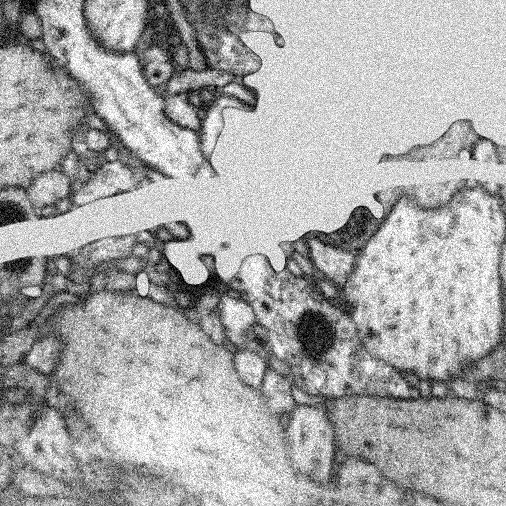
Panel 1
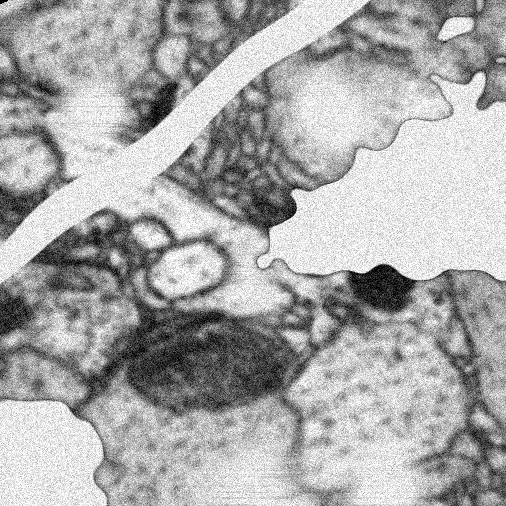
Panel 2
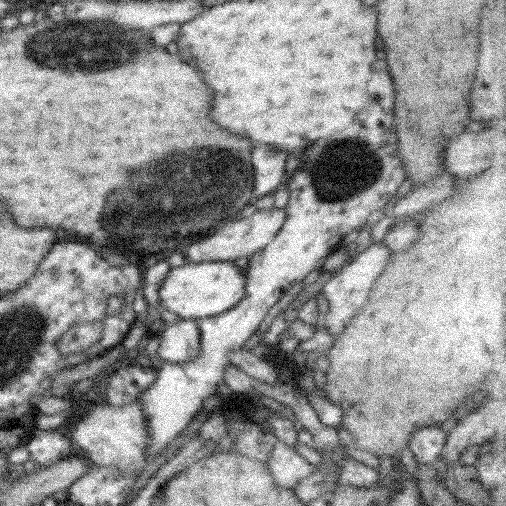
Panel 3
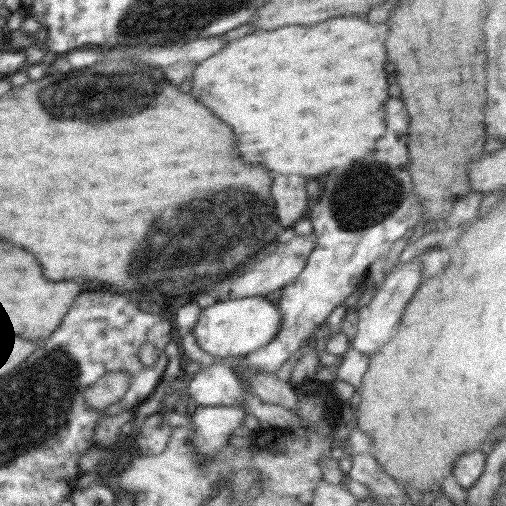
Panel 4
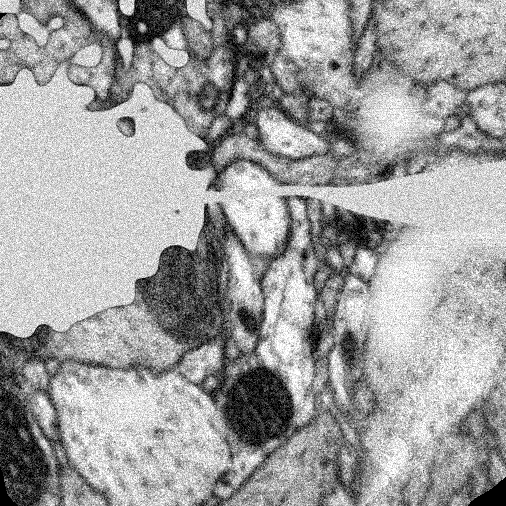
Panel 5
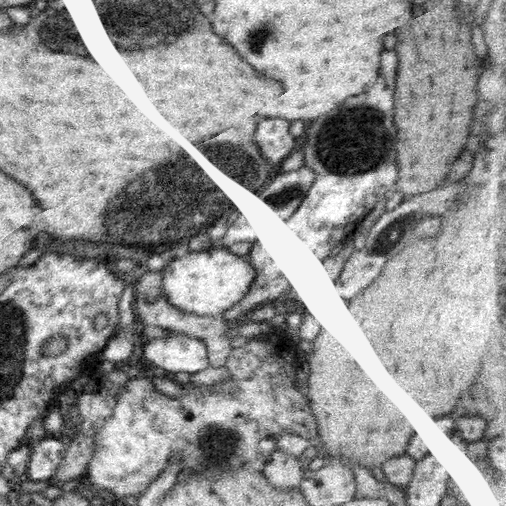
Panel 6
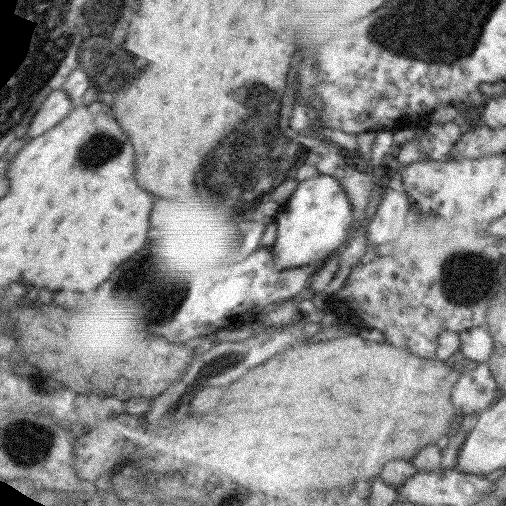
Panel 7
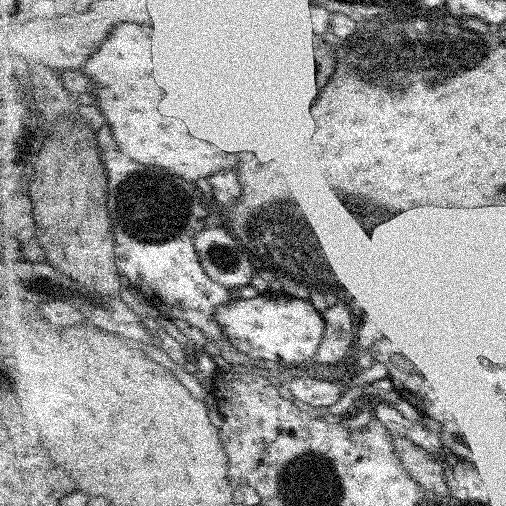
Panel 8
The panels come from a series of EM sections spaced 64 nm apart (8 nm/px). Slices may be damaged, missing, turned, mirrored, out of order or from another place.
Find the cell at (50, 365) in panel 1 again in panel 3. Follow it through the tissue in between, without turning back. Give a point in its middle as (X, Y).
(425, 444)

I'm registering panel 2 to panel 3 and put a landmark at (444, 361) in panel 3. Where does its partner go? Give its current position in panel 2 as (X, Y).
(380, 97)

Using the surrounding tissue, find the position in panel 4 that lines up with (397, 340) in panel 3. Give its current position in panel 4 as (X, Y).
(428, 363)

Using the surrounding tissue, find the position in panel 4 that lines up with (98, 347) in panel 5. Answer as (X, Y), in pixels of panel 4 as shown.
(211, 129)

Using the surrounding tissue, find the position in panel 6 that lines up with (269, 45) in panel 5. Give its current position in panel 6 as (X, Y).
(103, 398)

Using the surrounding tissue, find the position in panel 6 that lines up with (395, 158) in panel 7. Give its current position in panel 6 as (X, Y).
(129, 373)

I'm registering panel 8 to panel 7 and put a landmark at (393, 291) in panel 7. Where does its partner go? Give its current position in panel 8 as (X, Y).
(266, 424)

